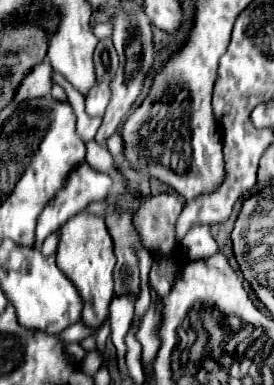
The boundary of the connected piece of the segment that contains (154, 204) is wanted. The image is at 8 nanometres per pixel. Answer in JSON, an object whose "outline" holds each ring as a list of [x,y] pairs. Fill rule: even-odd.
{"outline":[[[174,193],[152,195],[142,203],[140,211],[136,211],[136,231],[144,239],[144,249],[152,255],[172,255],[170,233],[174,233],[182,209],[184,203]]]}

